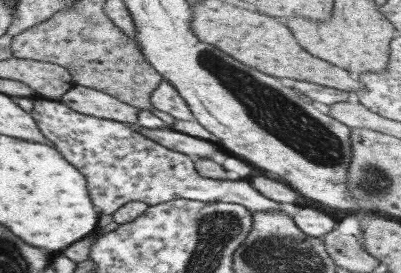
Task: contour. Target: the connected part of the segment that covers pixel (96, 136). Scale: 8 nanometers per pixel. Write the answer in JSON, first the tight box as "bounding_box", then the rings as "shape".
{"bounding_box":[30,98,282,214],"shape":[[[36,98],[33,102],[33,110],[30,117],[34,118],[40,132],[54,144],[54,148],[88,180],[90,186],[90,198],[94,206],[100,208],[102,214],[114,214],[121,206],[132,201],[145,202],[149,206],[156,206],[163,202],[173,201],[179,198],[188,200],[199,200],[200,202],[228,202],[245,206],[252,213],[254,211],[282,211],[280,202],[262,196],[250,183],[249,179],[213,179],[204,178],[196,172],[194,159],[187,154],[176,150],[170,150],[143,134],[138,134],[136,127],[127,123],[115,122],[104,118],[86,116],[78,111],[72,110],[64,103],[54,100]]]}

